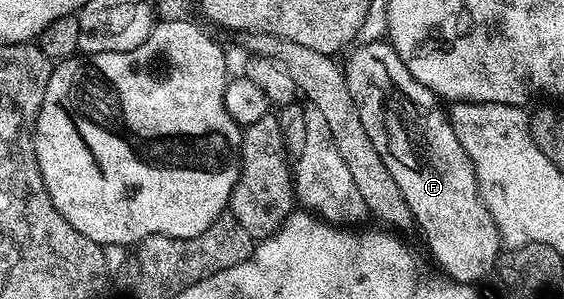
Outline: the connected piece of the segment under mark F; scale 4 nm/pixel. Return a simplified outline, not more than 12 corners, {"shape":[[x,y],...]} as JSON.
{"shape":[[388,42],[344,64],[363,128],[438,268],[503,244],[438,96]]}

